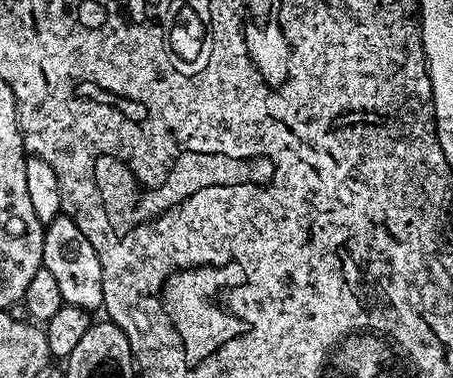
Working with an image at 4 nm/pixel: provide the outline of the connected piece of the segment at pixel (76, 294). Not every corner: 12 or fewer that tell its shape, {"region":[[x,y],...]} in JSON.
{"region":[[62,215],[45,225],[41,263],[66,305],[102,308],[99,255]]}

